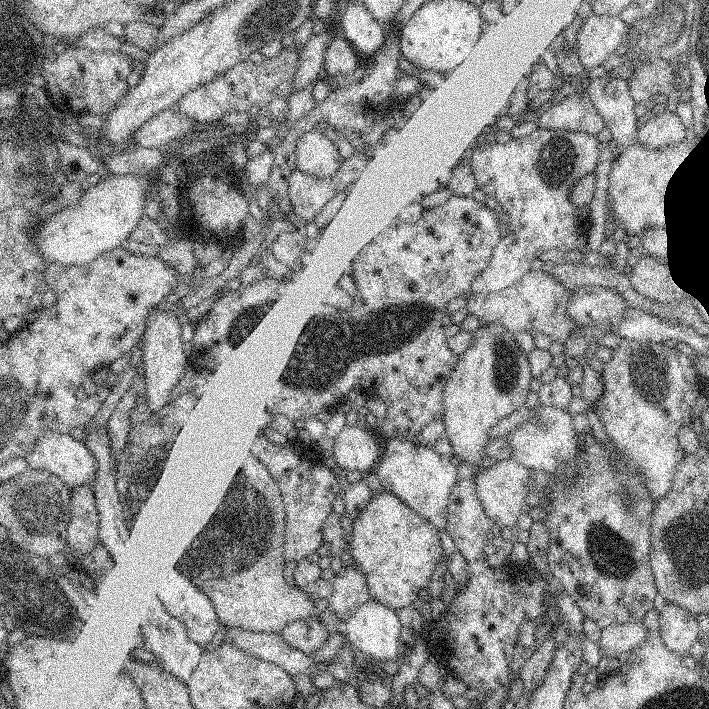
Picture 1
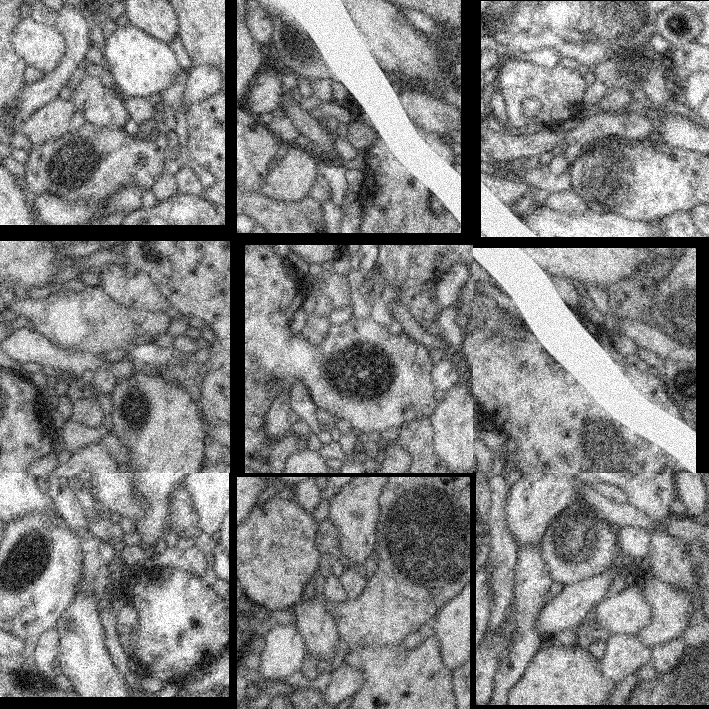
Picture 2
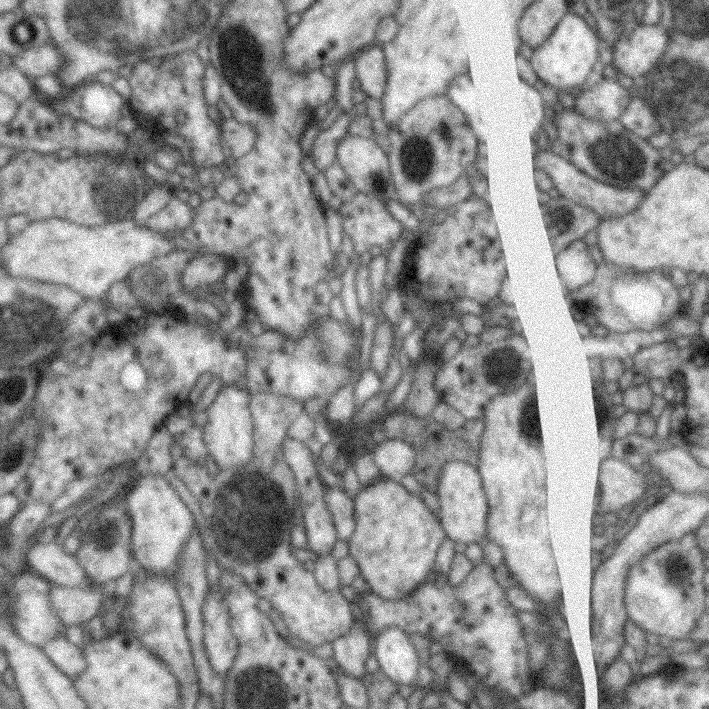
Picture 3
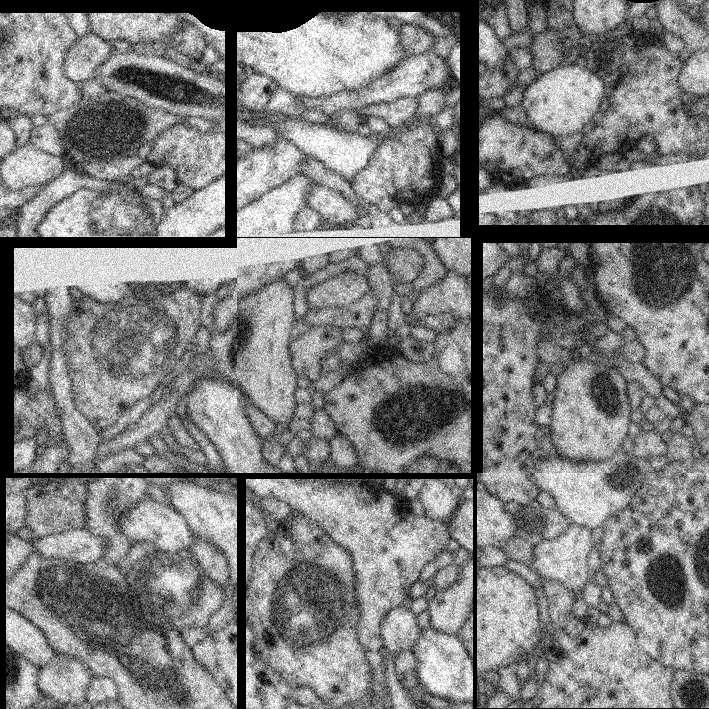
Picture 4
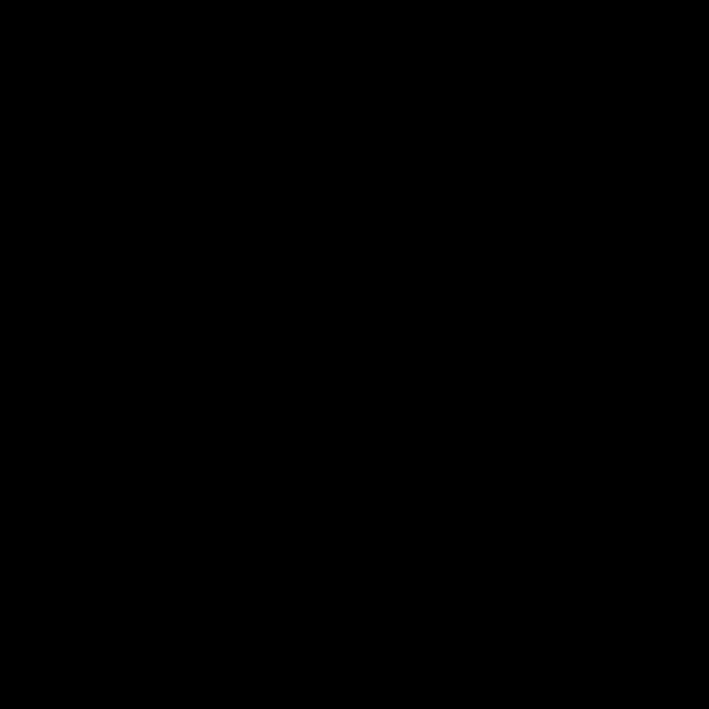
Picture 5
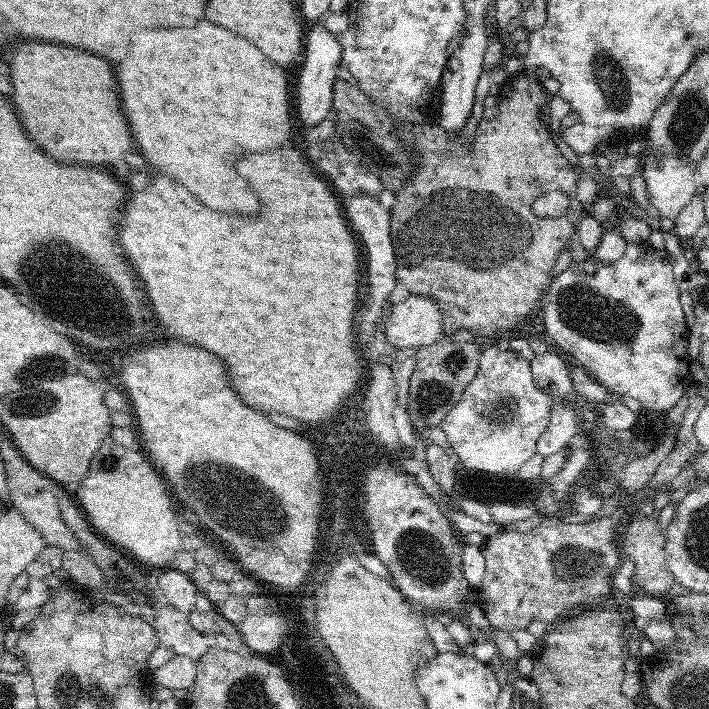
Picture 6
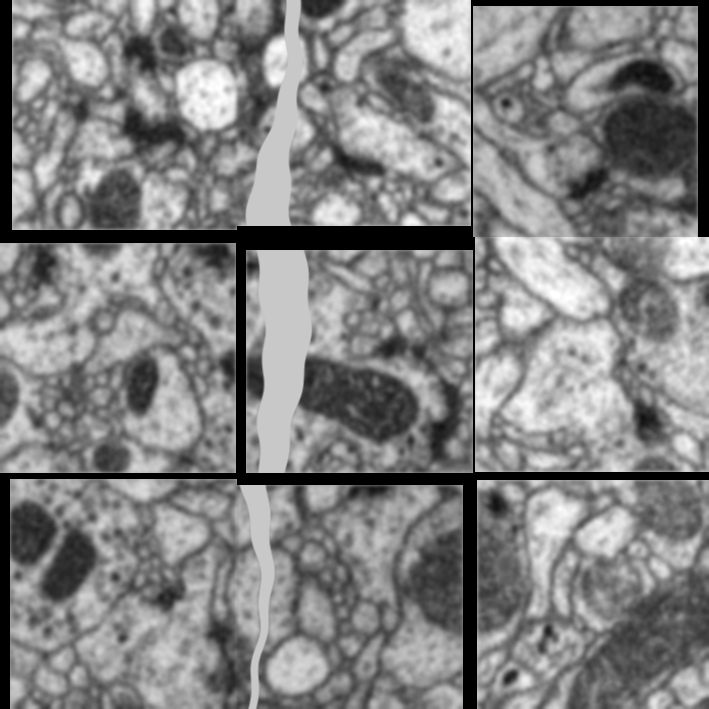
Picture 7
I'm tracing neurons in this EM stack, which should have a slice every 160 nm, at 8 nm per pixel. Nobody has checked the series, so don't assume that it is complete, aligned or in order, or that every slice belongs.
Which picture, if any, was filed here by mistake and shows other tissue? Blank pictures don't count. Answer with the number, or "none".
6

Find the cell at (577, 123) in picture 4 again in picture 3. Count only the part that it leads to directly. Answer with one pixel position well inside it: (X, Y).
(565, 59)

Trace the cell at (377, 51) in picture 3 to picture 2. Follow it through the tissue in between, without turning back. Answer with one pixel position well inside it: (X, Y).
(267, 92)

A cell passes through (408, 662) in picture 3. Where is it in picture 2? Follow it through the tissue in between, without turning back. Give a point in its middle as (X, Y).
(284, 652)

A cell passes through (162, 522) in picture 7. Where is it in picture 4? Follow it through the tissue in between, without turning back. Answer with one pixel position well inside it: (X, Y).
(564, 560)

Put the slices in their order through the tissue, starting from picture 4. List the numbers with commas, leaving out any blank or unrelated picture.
4, 7, 1, 2, 3

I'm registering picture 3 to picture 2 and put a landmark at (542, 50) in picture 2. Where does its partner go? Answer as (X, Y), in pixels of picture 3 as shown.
(160, 56)

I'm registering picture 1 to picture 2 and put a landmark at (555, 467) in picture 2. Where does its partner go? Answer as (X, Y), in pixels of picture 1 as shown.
(49, 426)

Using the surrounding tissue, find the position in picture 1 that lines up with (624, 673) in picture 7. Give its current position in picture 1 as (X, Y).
(15, 588)

